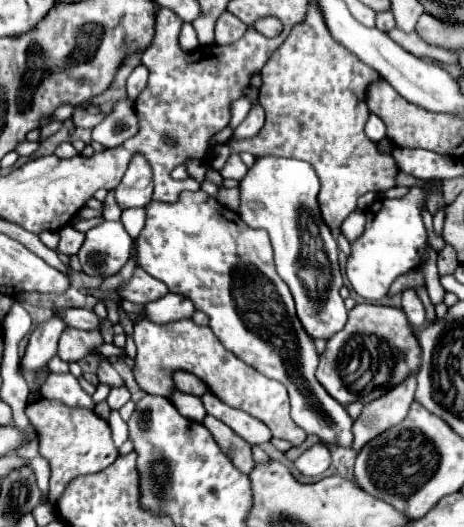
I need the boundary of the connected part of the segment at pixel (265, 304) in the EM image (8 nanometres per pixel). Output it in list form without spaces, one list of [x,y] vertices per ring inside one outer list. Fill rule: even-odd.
[[[183,191],[179,201],[173,205],[151,201],[145,209],[147,209],[147,223],[141,235],[137,237],[139,267],[143,267],[155,279],[163,281],[171,293],[191,299],[195,309],[203,311],[209,317],[211,331],[223,343],[227,351],[231,351],[243,363],[261,371],[263,375],[281,381],[289,391],[291,419],[307,435],[317,435],[327,445],[351,447],[353,421],[347,415],[345,407],[333,401],[333,397],[329,397],[329,393],[325,393],[321,383],[317,383],[315,379],[319,355],[315,351],[315,343],[309,341],[309,337],[305,337],[305,331],[301,329],[301,323],[297,321],[295,303],[293,303],[289,287],[285,285],[285,281],[281,281],[281,277],[275,271],[273,247],[271,247],[269,235],[263,229],[247,227],[243,221],[239,221],[241,217],[235,211],[219,205],[217,199],[213,199],[211,195],[203,191],[197,191],[197,193]],[[183,241],[195,241],[193,245],[197,247],[187,251],[187,247],[181,247]]]

